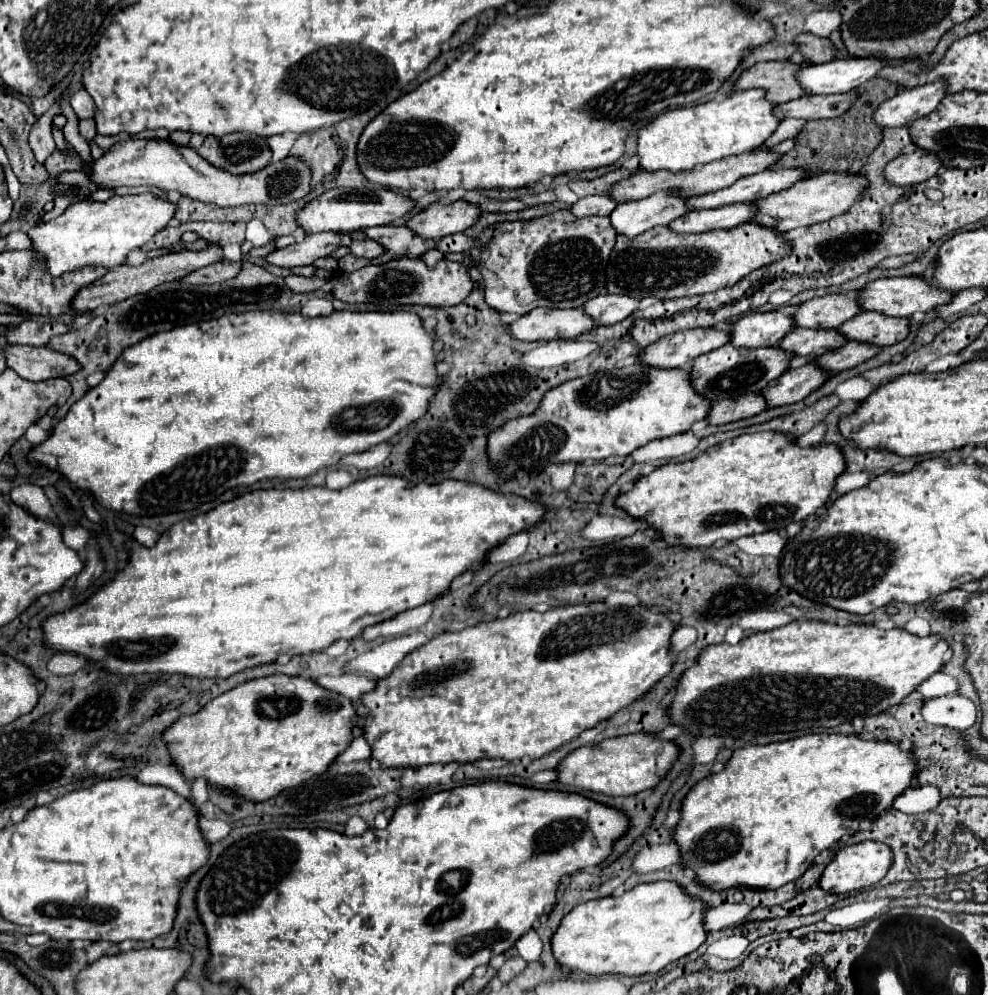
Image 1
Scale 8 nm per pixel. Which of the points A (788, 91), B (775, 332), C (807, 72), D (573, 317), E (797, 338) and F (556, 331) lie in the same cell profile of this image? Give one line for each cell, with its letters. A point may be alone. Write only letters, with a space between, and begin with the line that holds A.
A
B
C
D F
E

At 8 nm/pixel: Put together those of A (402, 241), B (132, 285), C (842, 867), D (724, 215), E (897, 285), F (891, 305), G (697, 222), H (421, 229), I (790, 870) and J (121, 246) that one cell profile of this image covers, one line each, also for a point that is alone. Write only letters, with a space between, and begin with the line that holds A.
A
B
C
D G
E F
H
I
J

